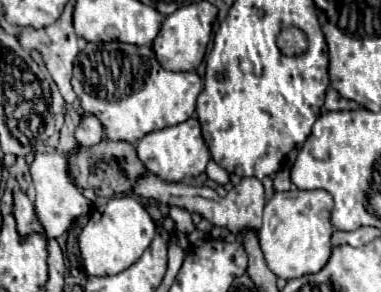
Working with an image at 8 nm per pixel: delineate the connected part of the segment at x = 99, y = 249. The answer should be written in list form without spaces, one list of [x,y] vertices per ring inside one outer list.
[[[113,196],[103,210],[93,210],[79,234],[79,254],[89,276],[119,274],[139,260],[155,236],[155,224],[143,204],[131,196]]]

